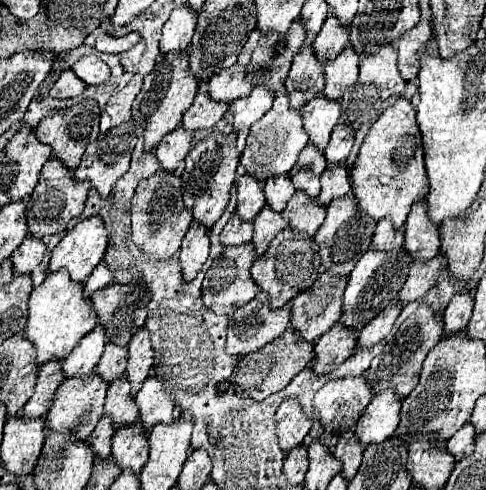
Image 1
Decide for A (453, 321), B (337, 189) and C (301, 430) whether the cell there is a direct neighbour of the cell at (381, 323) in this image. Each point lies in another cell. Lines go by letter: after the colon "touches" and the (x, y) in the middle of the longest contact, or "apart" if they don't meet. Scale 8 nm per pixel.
A: apart
B: apart
C: apart

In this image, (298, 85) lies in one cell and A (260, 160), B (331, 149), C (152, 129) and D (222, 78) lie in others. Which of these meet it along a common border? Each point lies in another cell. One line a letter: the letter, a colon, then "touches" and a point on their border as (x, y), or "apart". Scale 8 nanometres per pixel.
A: touches (289, 102)
B: apart
C: apart
D: apart

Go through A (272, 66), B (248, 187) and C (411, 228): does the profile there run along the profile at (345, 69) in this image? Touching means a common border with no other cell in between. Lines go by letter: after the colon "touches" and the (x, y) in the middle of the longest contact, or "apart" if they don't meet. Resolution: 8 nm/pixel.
A: apart
B: apart
C: apart

